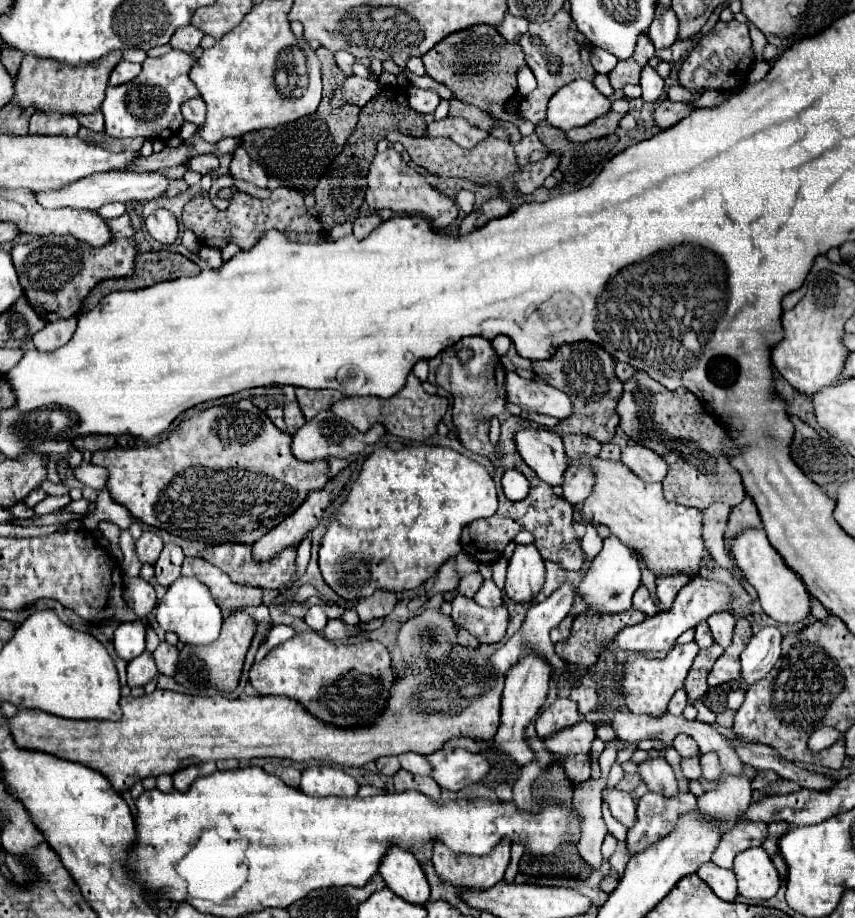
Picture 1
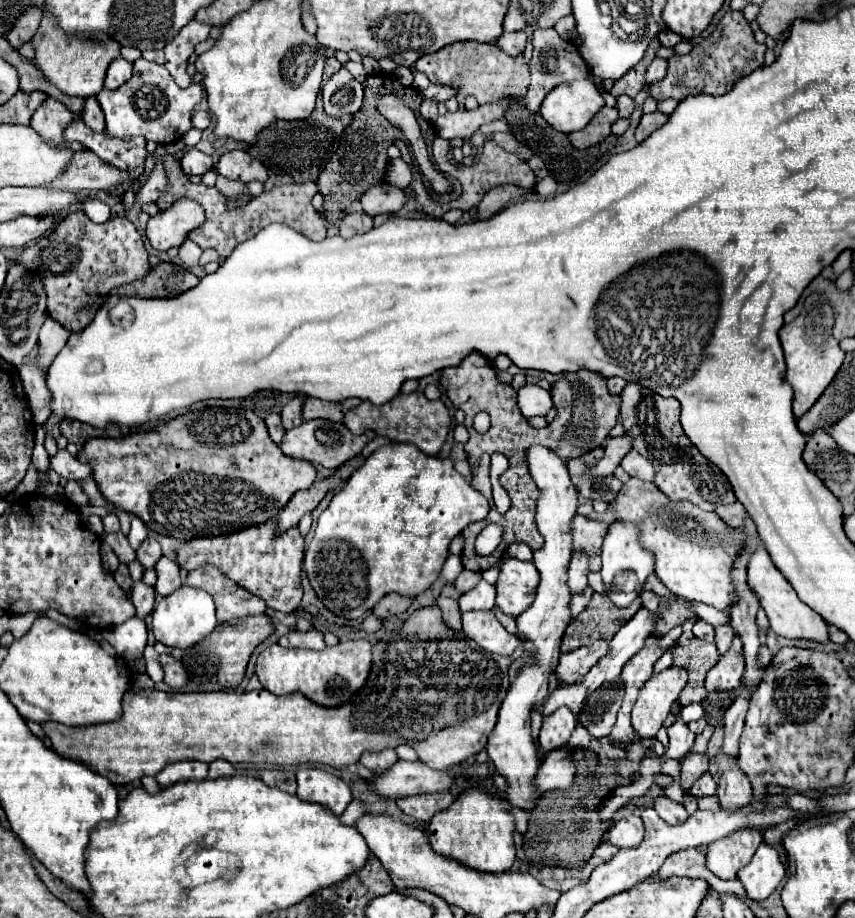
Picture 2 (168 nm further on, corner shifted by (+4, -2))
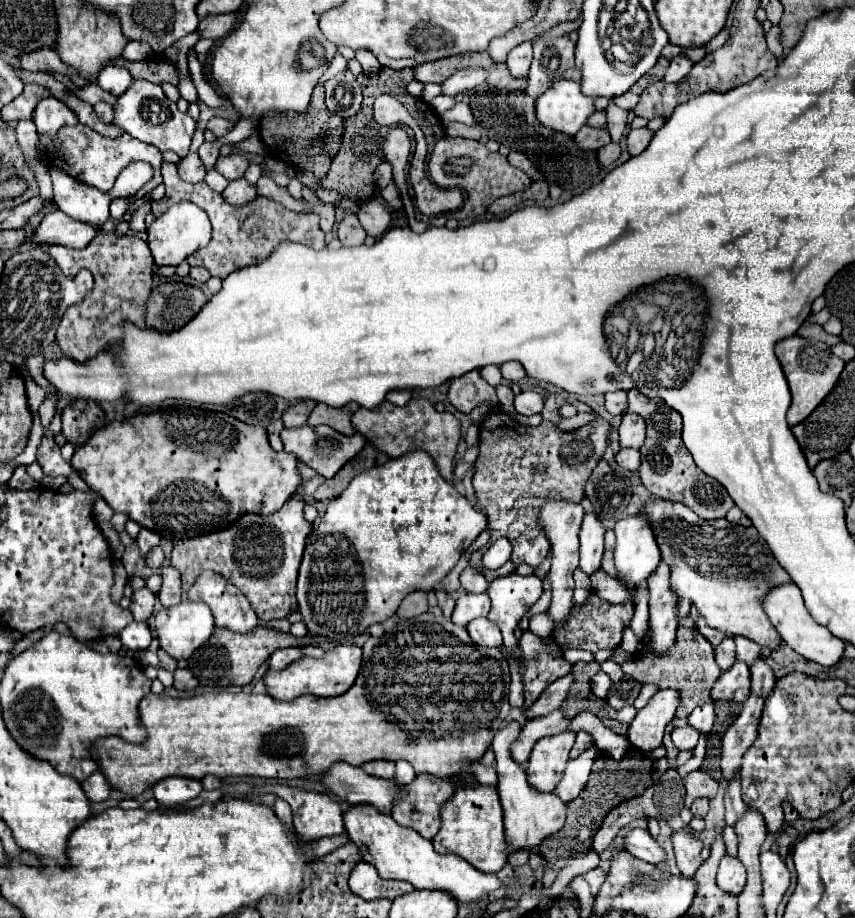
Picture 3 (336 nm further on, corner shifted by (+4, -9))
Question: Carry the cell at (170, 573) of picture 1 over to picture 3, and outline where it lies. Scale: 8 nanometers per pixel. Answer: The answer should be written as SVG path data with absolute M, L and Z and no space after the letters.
M170 565L170 567L162 567L160 575L164 579L162 589L158 593L158 599L162 601L164 607L172 607L176 603L180 603L182 591L180 591L180 573Z

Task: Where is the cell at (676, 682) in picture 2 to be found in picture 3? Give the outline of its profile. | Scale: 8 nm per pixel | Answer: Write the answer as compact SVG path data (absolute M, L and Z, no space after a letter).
M660 689L646 707L642 707L636 719L628 727L628 739L640 751L652 751L662 745L666 725L674 719L674 711L680 703L676 689Z

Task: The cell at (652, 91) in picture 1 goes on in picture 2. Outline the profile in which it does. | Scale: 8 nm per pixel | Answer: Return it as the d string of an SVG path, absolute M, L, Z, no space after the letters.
M656 58L646 72L646 84L652 82L652 80L662 80L666 76L666 70L668 70L668 60L666 58Z

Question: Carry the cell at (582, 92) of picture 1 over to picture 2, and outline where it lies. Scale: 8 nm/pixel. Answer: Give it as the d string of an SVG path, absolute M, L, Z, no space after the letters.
M594 78L570 80L558 84L542 102L542 118L556 130L570 134L582 130L590 118L604 106L604 98Z

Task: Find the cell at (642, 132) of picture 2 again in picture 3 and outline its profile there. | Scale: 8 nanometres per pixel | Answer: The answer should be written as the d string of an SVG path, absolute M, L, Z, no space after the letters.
M648 127L632 129L632 131L628 133L628 151L630 151L630 155L632 155L632 157L634 157L634 155L640 155L640 153L648 147L648 143L652 141L652 137L654 137L654 131L650 131Z

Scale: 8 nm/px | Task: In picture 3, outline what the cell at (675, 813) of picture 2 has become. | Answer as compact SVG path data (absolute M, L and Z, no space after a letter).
M686 827L680 831L672 831L672 845L674 845L680 873L684 877L694 877L696 869L702 865L700 851L702 851L704 843Z

